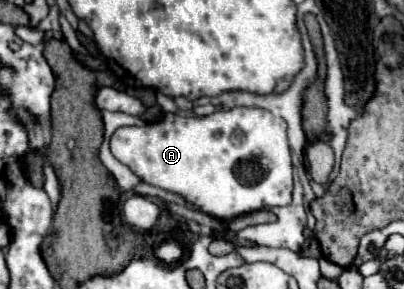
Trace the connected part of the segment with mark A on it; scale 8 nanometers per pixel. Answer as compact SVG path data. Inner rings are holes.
M234 107L228 111L214 111L204 117L182 117L164 113L155 122L142 126L120 127L110 137L112 155L128 165L142 181L176 191L186 203L196 205L200 211L228 221L238 215L258 211L262 207L288 205L292 201L292 159L286 139L286 121L258 107Z

